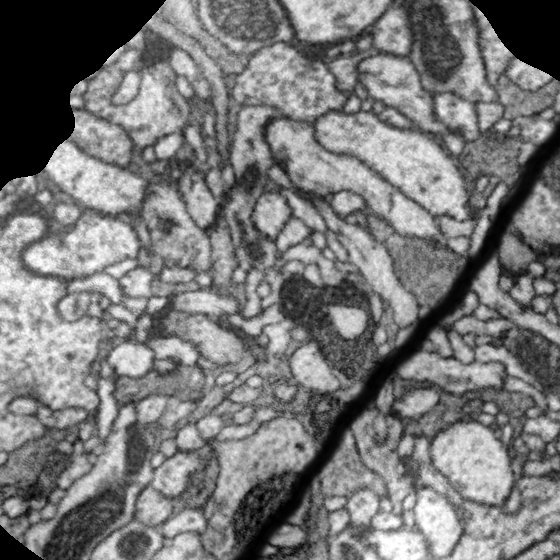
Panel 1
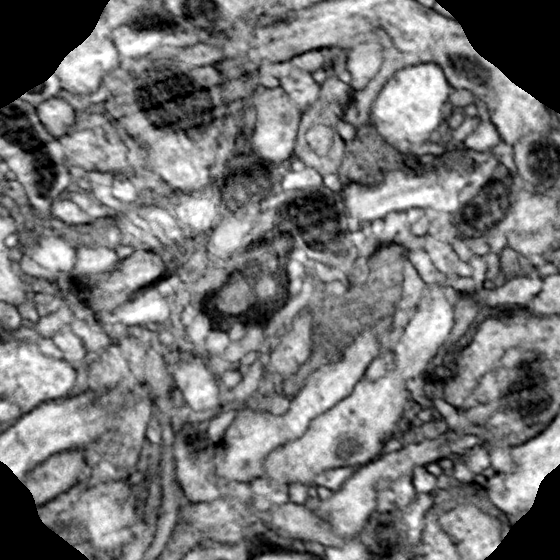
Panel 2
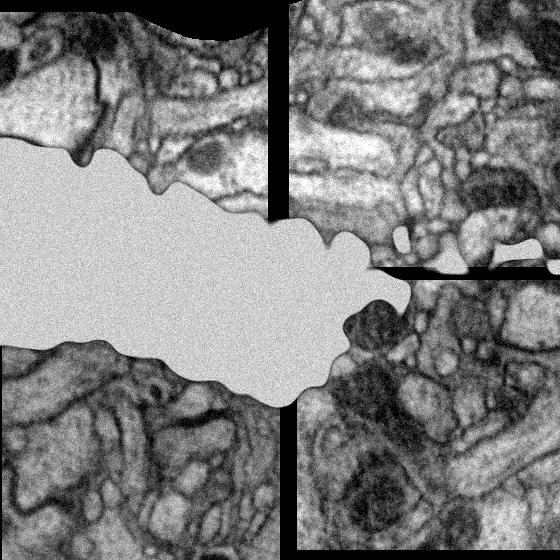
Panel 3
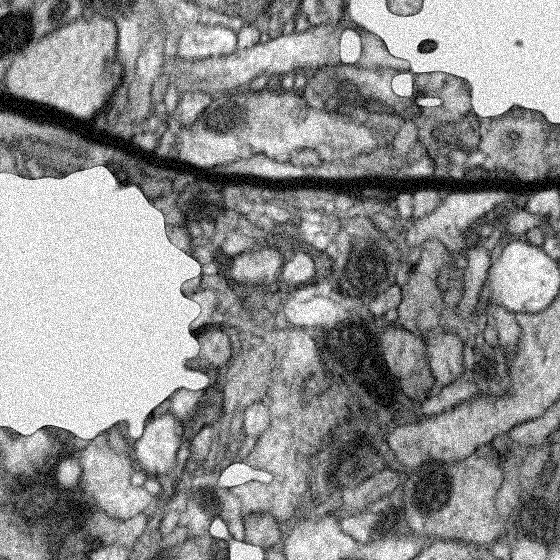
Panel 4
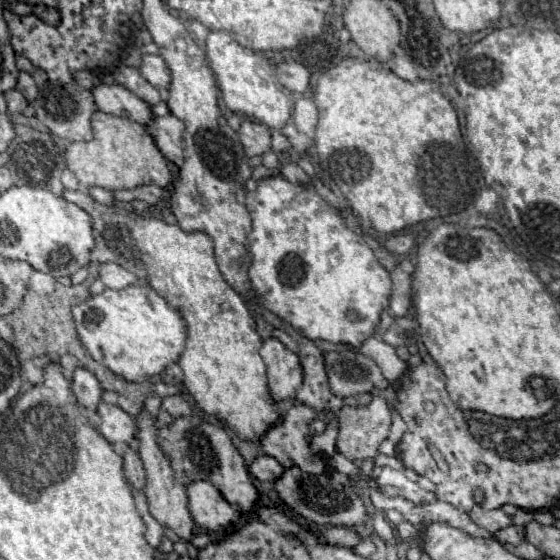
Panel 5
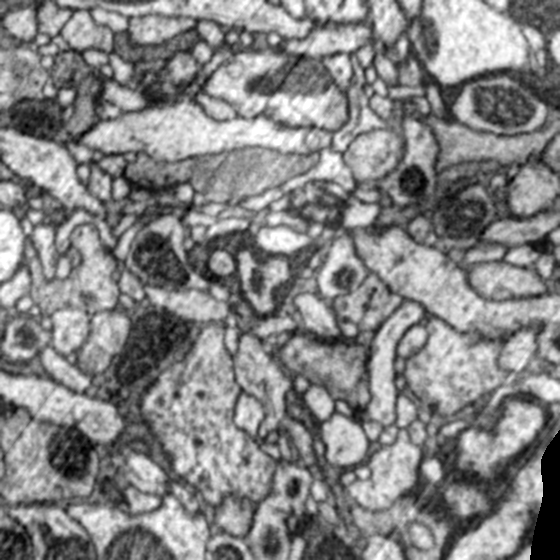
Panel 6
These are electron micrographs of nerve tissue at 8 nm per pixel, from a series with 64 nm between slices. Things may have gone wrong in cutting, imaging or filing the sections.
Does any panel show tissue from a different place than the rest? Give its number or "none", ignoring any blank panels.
5

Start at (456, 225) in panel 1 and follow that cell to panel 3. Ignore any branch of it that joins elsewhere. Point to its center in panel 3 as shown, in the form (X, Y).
(305, 166)

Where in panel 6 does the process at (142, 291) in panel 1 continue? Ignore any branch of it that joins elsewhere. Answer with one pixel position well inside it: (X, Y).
(415, 336)

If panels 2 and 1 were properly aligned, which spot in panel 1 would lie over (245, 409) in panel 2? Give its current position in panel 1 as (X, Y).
(312, 197)

